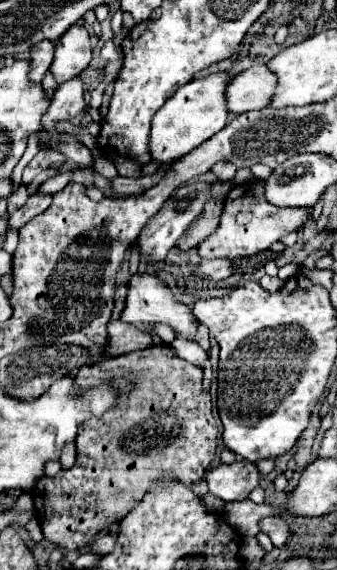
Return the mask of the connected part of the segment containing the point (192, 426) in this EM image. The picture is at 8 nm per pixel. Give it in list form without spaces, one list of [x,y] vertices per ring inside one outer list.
[[[170,344],[148,346],[144,350],[128,352],[92,366],[82,366],[74,378],[74,386],[82,390],[100,386],[112,380],[118,388],[118,404],[100,418],[88,418],[78,426],[76,462],[56,476],[42,476],[34,486],[34,508],[42,526],[44,538],[66,550],[86,548],[92,538],[104,534],[112,524],[122,520],[146,494],[144,490],[160,480],[170,478],[170,470],[184,470],[184,484],[200,482],[216,456],[216,422],[212,416],[210,394],[204,390],[204,370],[174,354]]]

